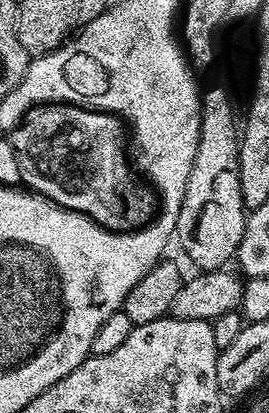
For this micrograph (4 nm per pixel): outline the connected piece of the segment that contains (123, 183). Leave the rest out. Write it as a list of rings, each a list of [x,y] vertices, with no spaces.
[[[61,103],[35,105],[26,114],[30,117],[82,117],[82,121],[70,121],[70,129],[66,129],[66,133],[62,133],[61,128],[58,129],[58,121],[50,121],[49,128],[42,133],[42,141],[46,144],[46,159],[42,160],[42,165],[38,165],[38,161],[30,161],[30,169],[26,169],[26,175],[21,180],[23,186],[41,195],[47,202],[82,213],[85,217],[91,217],[97,225],[115,233],[133,233],[135,229],[145,229],[154,220],[155,190],[150,187],[145,189],[140,182],[134,181],[133,175],[126,170],[129,165],[132,165],[132,161],[122,154],[121,127],[123,126],[117,120],[80,105]]]

